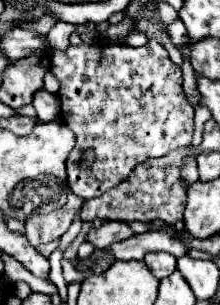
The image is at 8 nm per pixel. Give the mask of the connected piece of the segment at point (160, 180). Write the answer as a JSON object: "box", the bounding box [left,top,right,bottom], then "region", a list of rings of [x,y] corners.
{"box":[81,148,191,226],"region":[[[179,148],[177,152],[169,152],[161,158],[147,160],[145,164],[139,164],[135,172],[121,182],[117,188],[105,192],[101,198],[87,200],[81,210],[83,222],[93,222],[95,218],[109,218],[109,220],[123,220],[123,222],[153,222],[163,220],[171,226],[181,224],[183,210],[185,210],[185,188],[179,182],[179,170],[183,164],[183,156],[187,156],[191,148]]]}

